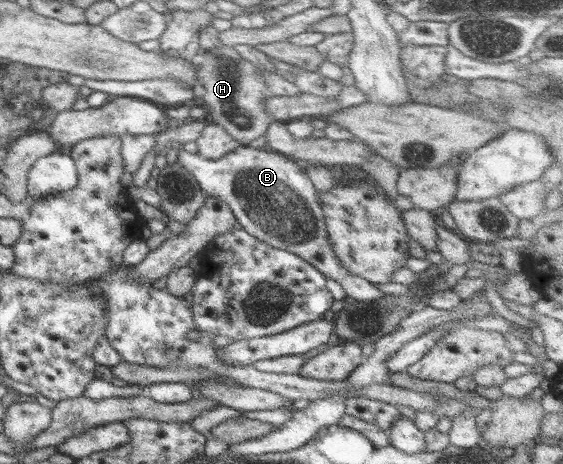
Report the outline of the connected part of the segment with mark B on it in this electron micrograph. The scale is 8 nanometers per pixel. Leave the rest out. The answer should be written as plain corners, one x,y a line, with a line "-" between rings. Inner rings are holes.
247,145
238,146
217,159
207,159
197,152
190,154
190,152
180,149
177,152
177,161
188,173
192,174
206,197
224,202
232,210
232,214
238,220
238,228
252,235
256,240
268,244
268,246
287,250
298,255
304,262
310,263
310,266
313,266
324,276
324,279
334,280
342,287
342,291
346,293
346,301
375,302
375,300
386,296
368,281
350,274
350,271
346,270
338,261
338,257
334,256
334,249
332,249
328,235
326,235
322,209
316,202
315,188
299,162
292,161
278,152
266,152

